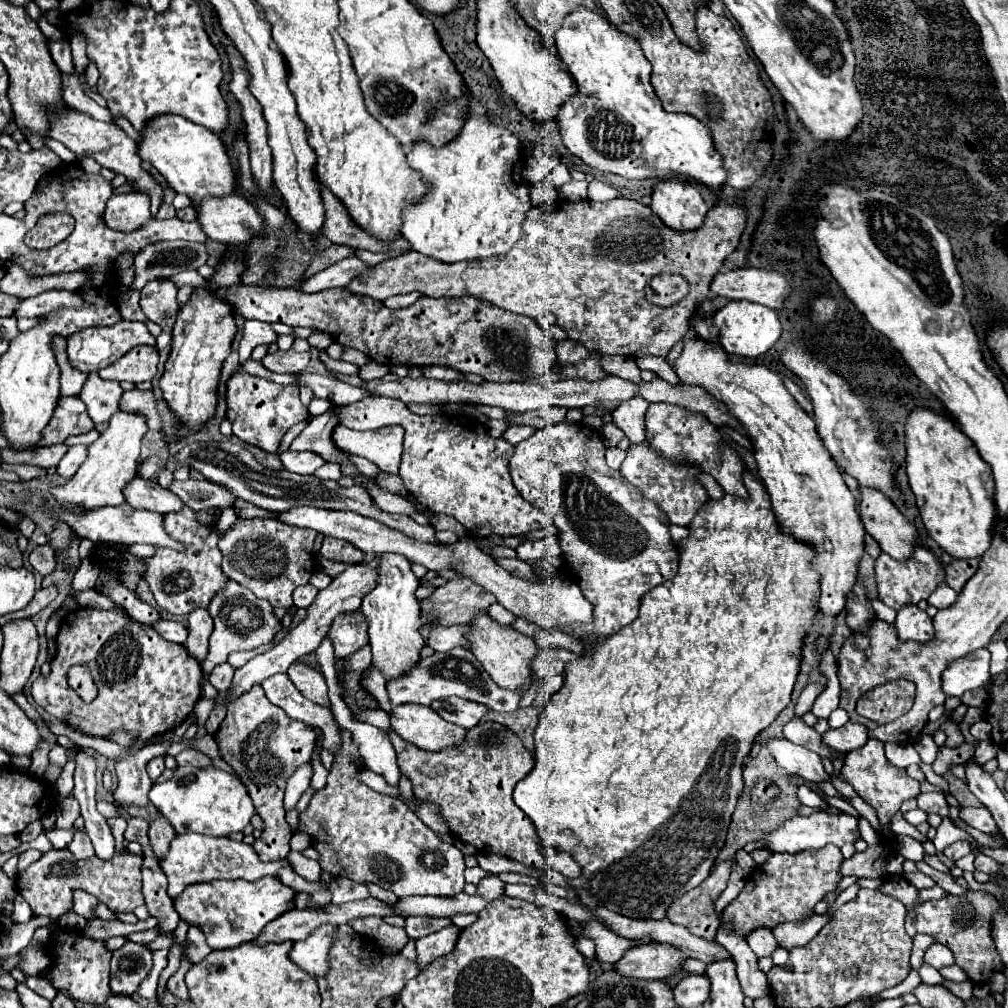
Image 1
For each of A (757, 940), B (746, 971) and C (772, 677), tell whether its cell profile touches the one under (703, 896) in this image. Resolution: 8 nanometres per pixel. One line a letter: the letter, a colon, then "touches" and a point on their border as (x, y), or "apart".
A: apart
B: touches (716, 932)
C: touches (686, 893)

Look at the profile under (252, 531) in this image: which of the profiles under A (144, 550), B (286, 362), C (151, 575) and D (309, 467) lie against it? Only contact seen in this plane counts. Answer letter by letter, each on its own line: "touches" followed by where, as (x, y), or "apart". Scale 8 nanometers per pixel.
A: apart
B: apart
C: touches (221, 558)
D: apart

